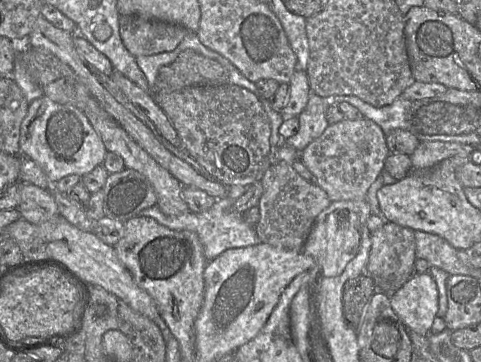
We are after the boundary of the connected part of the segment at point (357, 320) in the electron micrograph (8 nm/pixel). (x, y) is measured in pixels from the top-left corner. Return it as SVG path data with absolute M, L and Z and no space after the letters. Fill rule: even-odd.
M363 273L348 280L343 287L343 314L346 323L356 331L360 330L372 296L377 292L371 276Z

